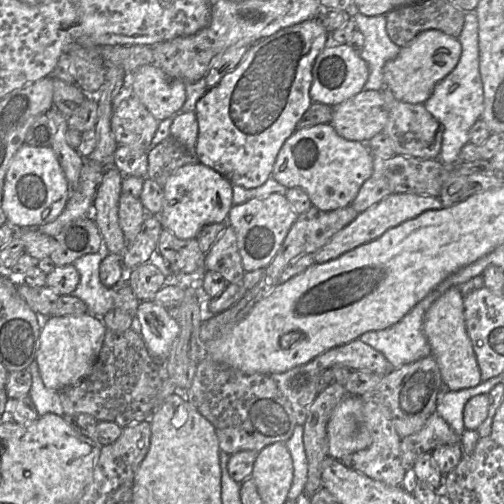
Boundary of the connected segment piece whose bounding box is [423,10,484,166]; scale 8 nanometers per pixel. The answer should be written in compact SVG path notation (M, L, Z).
M476 10L465 13L462 32L457 38L461 44L461 56L456 67L434 88L423 104L443 126L442 145L438 159L446 166L459 161L461 148L469 143L469 130L481 118L484 111L484 90L479 68L479 29Z

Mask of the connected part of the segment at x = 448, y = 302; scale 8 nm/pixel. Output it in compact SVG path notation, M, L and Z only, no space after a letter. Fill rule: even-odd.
M457 286L448 288L426 311L423 322L423 331L431 347L431 355L438 363L445 388L451 391L472 388L482 381L477 358L466 329L463 299L464 296Z

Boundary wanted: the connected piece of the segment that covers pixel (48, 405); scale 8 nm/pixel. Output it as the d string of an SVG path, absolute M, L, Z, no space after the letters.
M36 360L29 365L28 370L32 377L29 397L35 405L38 415L53 413L61 417L65 416L59 391L52 391L45 387Z

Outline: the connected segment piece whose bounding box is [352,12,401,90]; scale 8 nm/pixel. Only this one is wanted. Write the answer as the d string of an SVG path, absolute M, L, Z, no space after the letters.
M357 12L352 19L356 23L356 29L360 30L365 38L364 47L359 53L369 67L369 77L364 90L385 89L383 67L401 50L387 34L386 15L365 16Z

